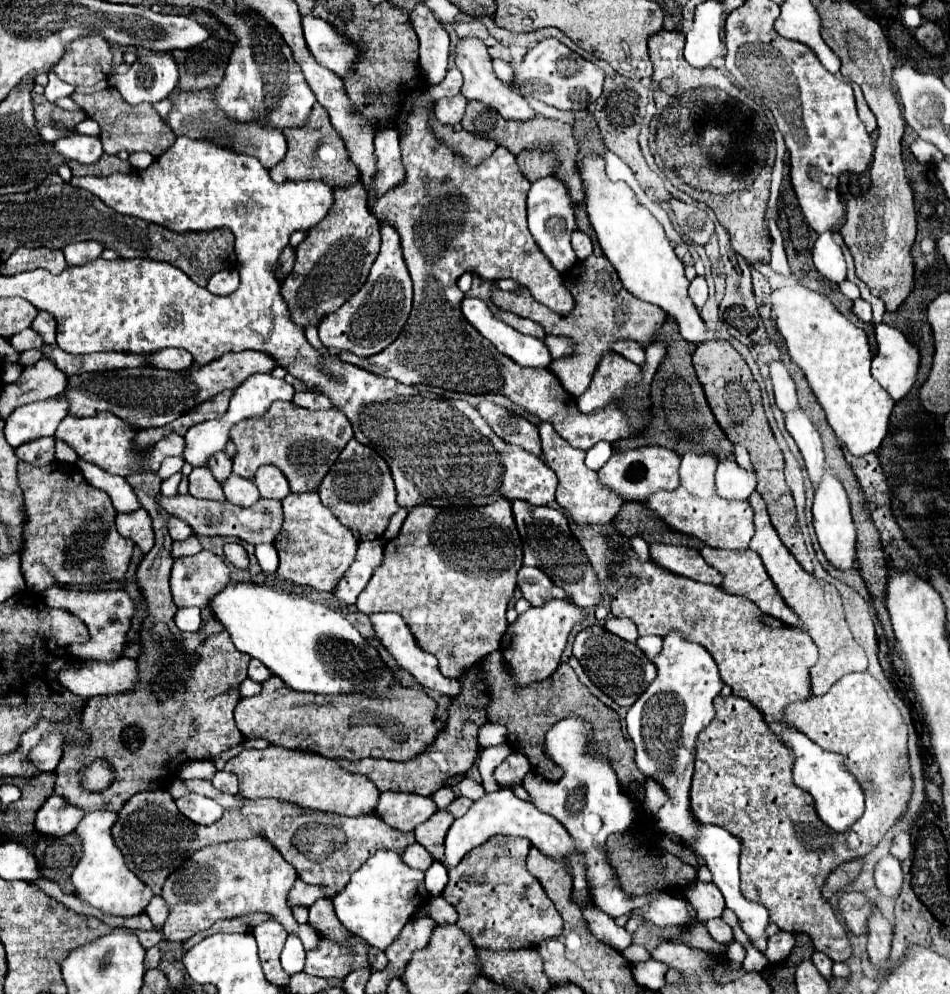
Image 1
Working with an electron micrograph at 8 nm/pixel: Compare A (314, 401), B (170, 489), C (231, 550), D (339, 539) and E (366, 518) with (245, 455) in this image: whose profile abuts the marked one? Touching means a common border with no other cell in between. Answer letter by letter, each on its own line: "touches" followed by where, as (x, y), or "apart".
A: touches (310, 409)
B: apart
C: apart
D: touches (304, 492)
E: touches (333, 463)

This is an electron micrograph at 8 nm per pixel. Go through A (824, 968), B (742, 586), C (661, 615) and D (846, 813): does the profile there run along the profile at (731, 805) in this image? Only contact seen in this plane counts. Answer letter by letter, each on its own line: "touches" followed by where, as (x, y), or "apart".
A: touches (825, 955)
B: apart
C: touches (755, 707)
D: touches (813, 798)

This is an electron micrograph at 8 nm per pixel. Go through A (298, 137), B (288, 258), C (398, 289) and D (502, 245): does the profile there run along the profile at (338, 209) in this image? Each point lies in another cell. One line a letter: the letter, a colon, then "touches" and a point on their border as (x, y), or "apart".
A: touches (346, 183)
B: touches (292, 267)
C: touches (365, 280)
D: touches (372, 213)

